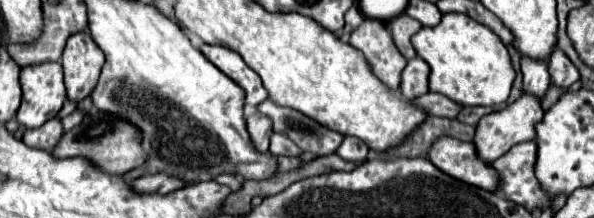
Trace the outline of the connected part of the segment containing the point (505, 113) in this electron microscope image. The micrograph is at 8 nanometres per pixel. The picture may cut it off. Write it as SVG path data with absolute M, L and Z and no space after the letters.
M522 94L508 108L484 116L478 122L476 136L474 136L474 146L476 146L478 158L484 160L484 164L492 164L496 158L504 156L510 146L516 146L516 144L526 142L526 140L534 140L536 138L536 122L540 122L542 116L544 116L544 112L540 108L540 100L538 98L532 98L528 94Z

